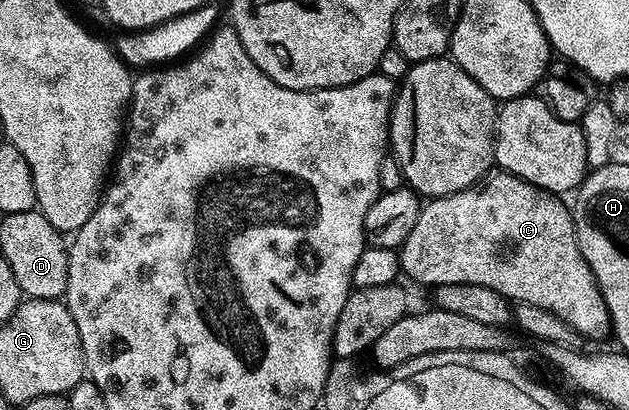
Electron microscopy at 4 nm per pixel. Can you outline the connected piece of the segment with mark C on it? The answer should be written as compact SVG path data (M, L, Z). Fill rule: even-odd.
M490 169L476 186L441 199L428 199L421 206L410 237L398 248L400 270L416 283L429 283L432 289L447 283L482 285L509 301L550 309L550 313L566 321L585 340L607 336L612 329L612 318L594 273L576 244L576 226L569 204L560 199L563 198L559 194L543 191L509 171Z

